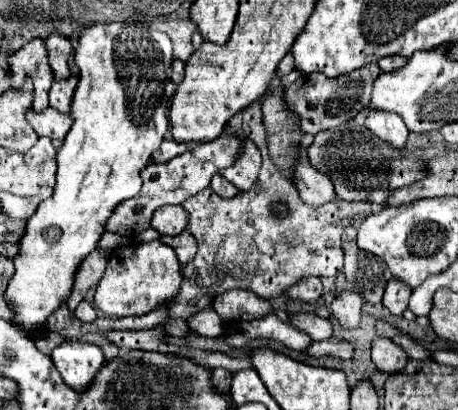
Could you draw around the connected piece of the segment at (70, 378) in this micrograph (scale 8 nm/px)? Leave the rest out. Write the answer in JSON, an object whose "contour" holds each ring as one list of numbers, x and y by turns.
{"contour":[[63,342,53,350,51,360,63,382,77,392,87,390,105,364,101,348,83,342]]}

